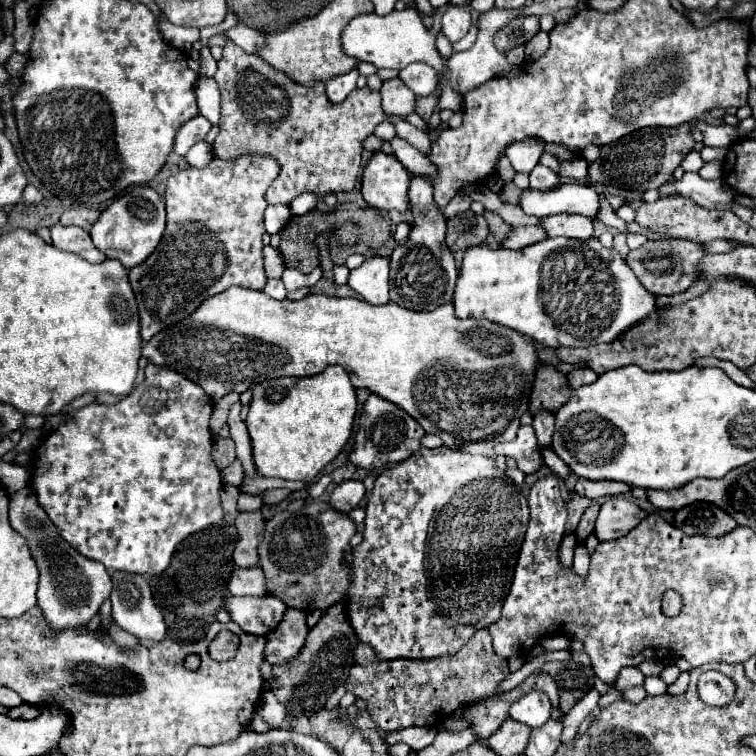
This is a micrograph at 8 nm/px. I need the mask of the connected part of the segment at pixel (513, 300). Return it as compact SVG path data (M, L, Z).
M563 237L545 239L519 251L501 247L489 249L481 245L467 249L452 302L457 317L475 317L505 325L551 349L577 349L611 343L615 337L621 337L623 331L631 329L631 325L637 325L643 317L649 317L655 311L655 295L639 283L635 273L615 249L601 247L597 239L575 241Z

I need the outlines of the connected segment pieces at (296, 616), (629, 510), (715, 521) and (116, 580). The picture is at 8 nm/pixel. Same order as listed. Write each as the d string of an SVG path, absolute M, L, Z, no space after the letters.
M287 609L279 629L267 635L265 653L271 665L287 665L299 655L309 633L305 617L307 613L301 609Z
M611 497L601 505L599 517L595 521L595 537L603 541L613 541L629 533L647 513L625 497Z
M693 503L675 511L673 527L679 527L685 535L705 535L721 537L735 529L735 519L729 517L723 509L709 503Z
M111 573L113 579L113 591L111 591L111 601L113 601L113 621L119 625L123 631L131 633L137 639L153 639L153 641L163 641L165 639L165 619L163 613L157 609L151 589L147 581L141 575L133 573Z

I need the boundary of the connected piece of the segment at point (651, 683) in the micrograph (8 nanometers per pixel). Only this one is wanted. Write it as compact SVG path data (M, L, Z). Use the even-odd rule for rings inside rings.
M645 677L643 689L647 691L647 695L663 695L663 693L667 693L667 685L659 677Z

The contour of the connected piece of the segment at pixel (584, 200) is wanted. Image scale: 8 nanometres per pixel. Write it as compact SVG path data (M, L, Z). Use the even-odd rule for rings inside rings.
M569 183L569 185L557 185L555 189L549 191L525 189L521 193L519 207L527 215L537 215L537 217L568 213L585 215L595 220L600 208L600 196L592 187Z

